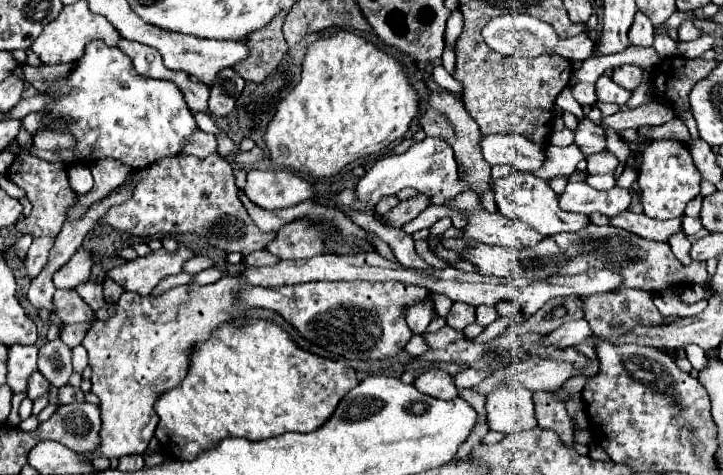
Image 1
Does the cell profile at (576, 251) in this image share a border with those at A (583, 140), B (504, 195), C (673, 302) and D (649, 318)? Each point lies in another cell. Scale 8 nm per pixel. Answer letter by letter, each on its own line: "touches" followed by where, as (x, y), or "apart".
A: apart
B: touches (568, 232)
C: touches (662, 291)
D: touches (638, 289)

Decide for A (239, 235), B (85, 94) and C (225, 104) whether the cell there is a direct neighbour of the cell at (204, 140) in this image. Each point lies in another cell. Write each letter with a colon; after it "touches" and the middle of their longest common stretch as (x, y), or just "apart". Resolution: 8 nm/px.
A: touches (197, 156)
B: touches (186, 140)
C: apart

